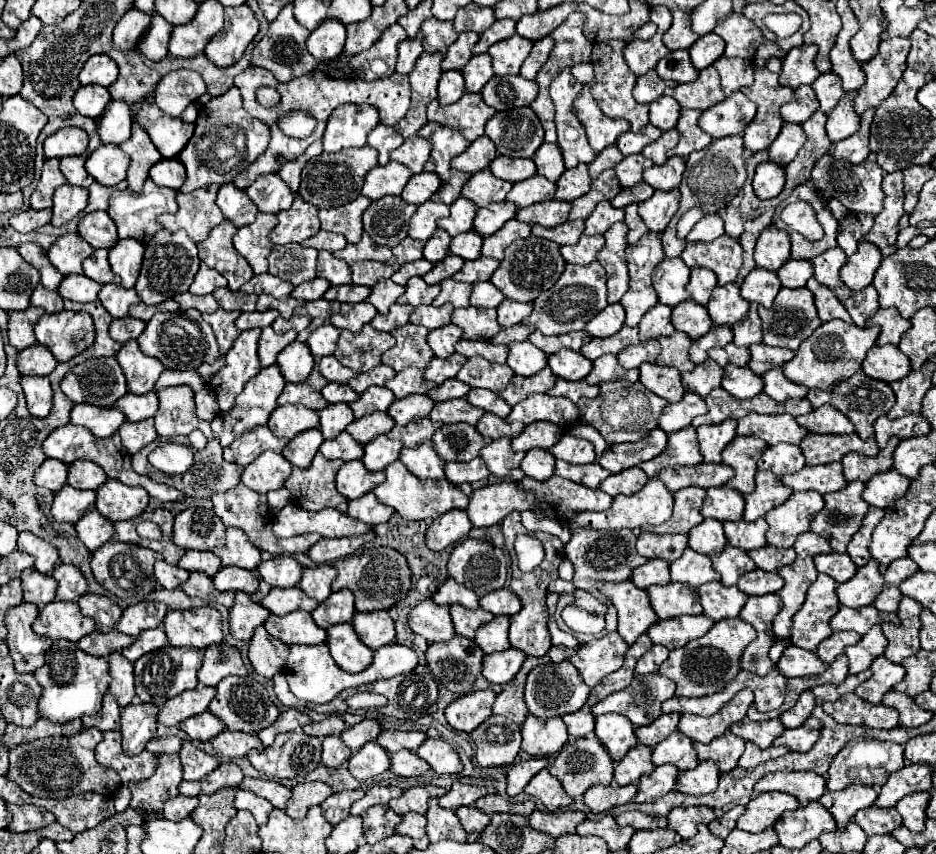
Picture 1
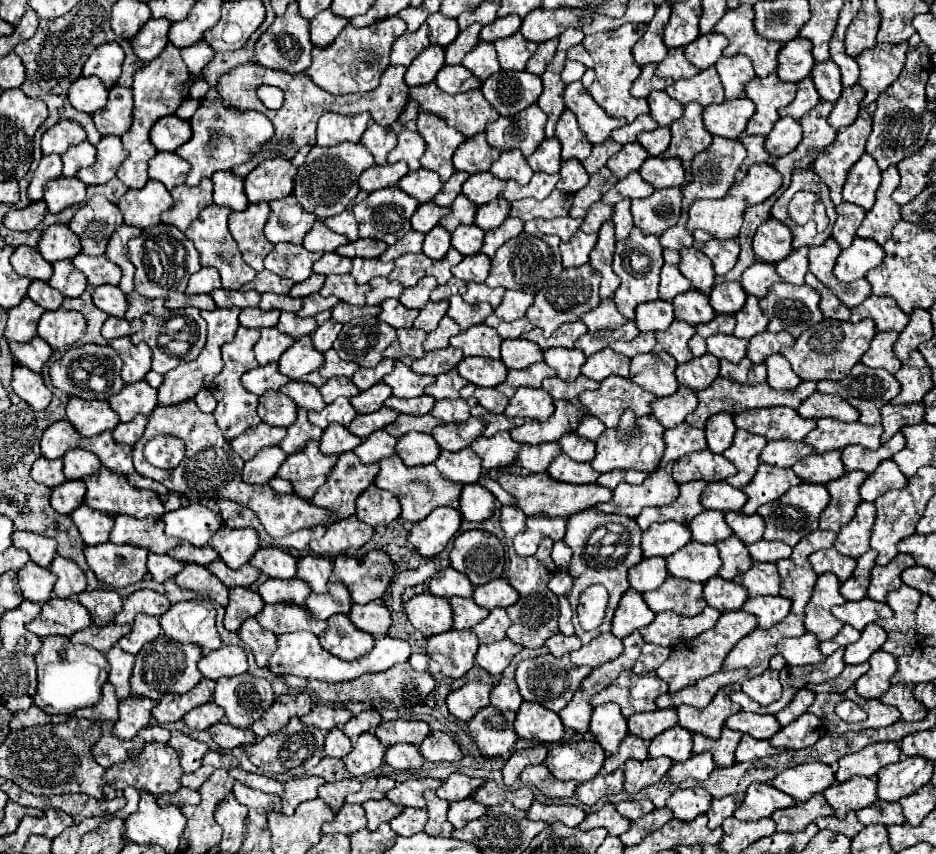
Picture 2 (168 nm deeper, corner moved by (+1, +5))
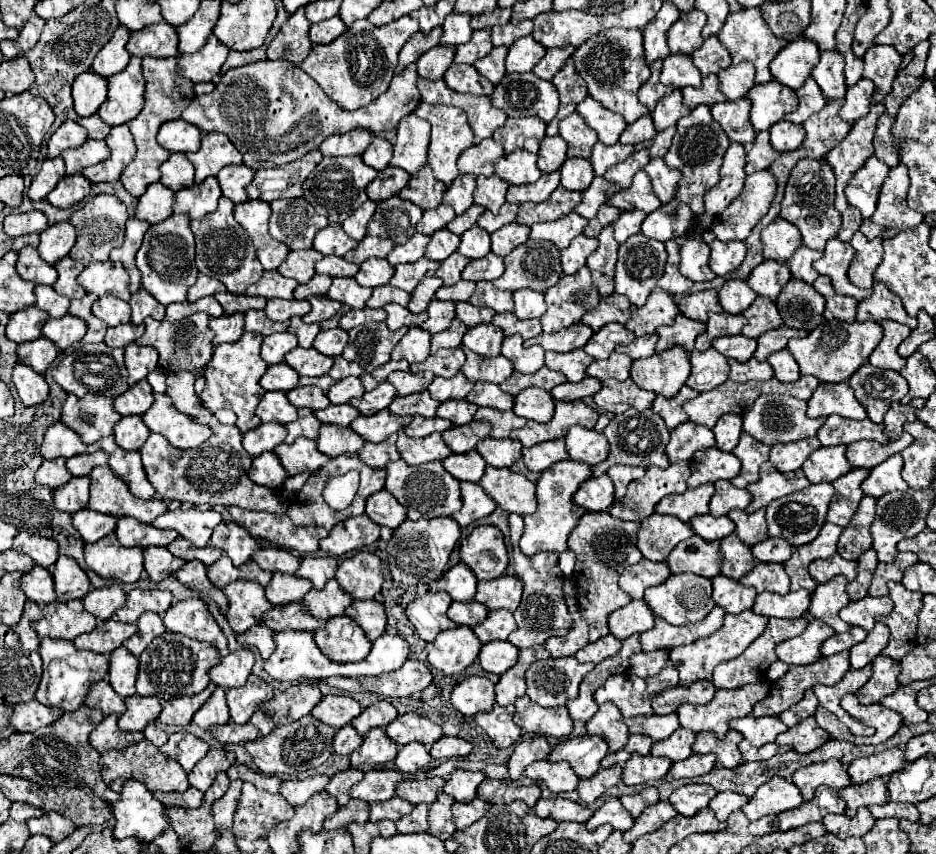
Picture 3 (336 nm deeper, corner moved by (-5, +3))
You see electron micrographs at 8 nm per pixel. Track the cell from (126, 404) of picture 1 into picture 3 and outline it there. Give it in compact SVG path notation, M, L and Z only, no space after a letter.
M143 379L129 387L123 395L115 399L115 411L121 415L143 415L153 405L153 389Z

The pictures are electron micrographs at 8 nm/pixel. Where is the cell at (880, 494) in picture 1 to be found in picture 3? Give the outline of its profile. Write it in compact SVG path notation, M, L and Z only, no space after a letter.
M893 455L887 461L879 463L877 467L871 469L871 475L861 483L863 493L879 499L889 491L907 491L909 485L903 481L901 469L903 469L901 455Z

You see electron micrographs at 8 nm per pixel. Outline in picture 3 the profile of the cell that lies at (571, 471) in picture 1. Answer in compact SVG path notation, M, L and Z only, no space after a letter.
M573 459L553 463L547 471L541 473L537 481L537 511L533 515L525 515L525 533L521 537L521 551L523 555L531 557L541 551L555 551L561 553L567 549L567 537L575 529L577 521L585 513L583 509L571 503L571 495L579 489L583 481L591 477L591 467L587 463L579 463Z

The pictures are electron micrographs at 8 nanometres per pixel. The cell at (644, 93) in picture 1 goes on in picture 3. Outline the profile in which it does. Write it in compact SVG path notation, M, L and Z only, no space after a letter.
M659 59L659 61L655 61L655 63L649 65L649 67L651 67L651 77L649 77L649 81L643 83L643 87L639 89L639 101L641 101L645 107L649 107L649 111L653 111L653 107L655 107L655 103L657 103L659 97L663 97L663 95L667 95L667 93L673 91L669 85L663 85L663 83L659 81L661 63L663 63L663 61Z

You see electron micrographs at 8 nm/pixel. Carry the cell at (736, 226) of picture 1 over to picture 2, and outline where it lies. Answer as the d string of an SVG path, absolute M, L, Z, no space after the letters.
M769 163L753 165L741 181L735 181L735 185L729 189L724 198L719 200L701 199L693 203L693 207L689 211L687 229L690 231L702 229L707 233L711 233L713 239L735 239L739 235L745 209L749 205L763 203L779 187L781 187L781 175L777 173L777 169L773 169L773 165L769 165Z

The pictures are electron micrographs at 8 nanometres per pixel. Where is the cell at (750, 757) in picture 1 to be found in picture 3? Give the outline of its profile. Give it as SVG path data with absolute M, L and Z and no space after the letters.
M741 741L741 755L743 755L743 761L765 761L765 759L771 759L779 753L785 753L787 747L779 747L775 743L767 743L763 747L753 747L749 741Z

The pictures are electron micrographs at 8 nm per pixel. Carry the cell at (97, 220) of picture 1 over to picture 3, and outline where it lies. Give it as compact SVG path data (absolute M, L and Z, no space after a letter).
M97 195L89 203L85 203L75 215L71 217L71 225L77 231L77 243L71 249L69 257L75 261L81 261L83 265L89 265L93 261L107 261L111 249L123 245L125 235L125 221L129 219L125 205L115 195Z

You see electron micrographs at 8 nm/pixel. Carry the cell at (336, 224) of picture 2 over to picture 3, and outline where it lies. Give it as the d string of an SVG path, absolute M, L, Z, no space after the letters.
M365 201L359 209L355 209L355 211L347 217L347 221L343 221L343 223L341 223L343 231L345 231L349 237L353 237L353 239L361 241L361 239L365 237L367 221L371 219L371 215L373 215L375 207L377 207L377 203L375 203L375 201Z

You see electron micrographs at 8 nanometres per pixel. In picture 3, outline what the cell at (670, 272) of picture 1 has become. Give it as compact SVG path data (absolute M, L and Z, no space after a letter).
M665 241L665 247L669 253L669 259L667 259L665 275L659 279L659 287L671 295L687 293L691 289L693 281L679 273L679 245L675 241Z

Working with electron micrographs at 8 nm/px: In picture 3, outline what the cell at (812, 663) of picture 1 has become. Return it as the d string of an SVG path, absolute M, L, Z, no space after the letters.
M809 617L807 629L777 647L777 657L789 665L811 665L821 657L821 645L827 641L835 631L823 625L823 621Z

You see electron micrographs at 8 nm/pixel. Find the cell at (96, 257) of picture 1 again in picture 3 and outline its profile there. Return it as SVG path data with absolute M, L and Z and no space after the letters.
M93 261L89 263L77 281L85 287L85 291L95 295L117 295L129 301L129 275L121 263L113 261Z

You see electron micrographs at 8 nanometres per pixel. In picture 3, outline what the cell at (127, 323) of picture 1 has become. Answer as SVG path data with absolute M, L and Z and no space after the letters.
M133 323L109 327L107 335L105 335L105 343L111 347L125 347L127 343L139 339L143 335L143 331L145 331L143 325L133 325Z

